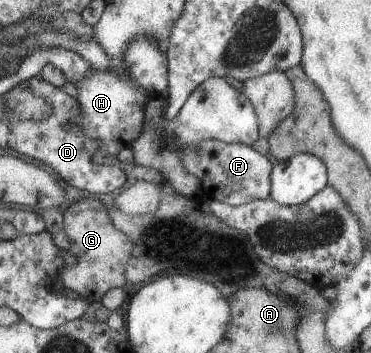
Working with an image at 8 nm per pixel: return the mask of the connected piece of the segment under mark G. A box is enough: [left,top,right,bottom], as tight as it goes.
[57,197,131,302]

